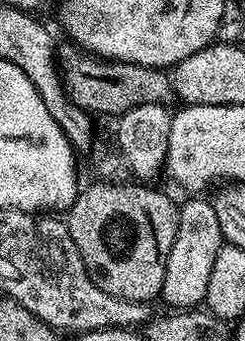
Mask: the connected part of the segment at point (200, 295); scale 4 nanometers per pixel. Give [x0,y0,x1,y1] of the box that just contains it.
[161,196,225,311]

